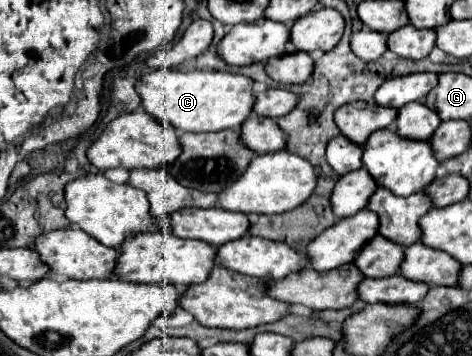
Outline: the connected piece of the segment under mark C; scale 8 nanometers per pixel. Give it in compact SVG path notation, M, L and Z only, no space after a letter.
M153 70L151 74L145 74L135 88L143 98L143 108L165 126L175 126L177 132L235 130L253 114L255 104L253 80L231 72Z

